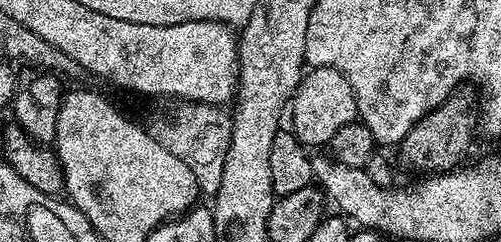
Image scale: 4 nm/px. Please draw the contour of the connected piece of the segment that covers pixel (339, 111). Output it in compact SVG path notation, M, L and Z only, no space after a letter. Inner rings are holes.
M316 67L303 76L290 102L291 113L290 129L303 146L314 149L316 145L327 146L344 125L357 120L358 100L347 79L338 70Z

